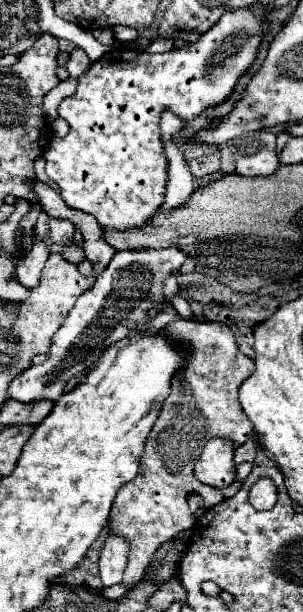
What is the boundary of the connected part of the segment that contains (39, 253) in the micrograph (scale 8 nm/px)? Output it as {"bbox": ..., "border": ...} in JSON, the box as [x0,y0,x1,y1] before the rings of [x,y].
{"bbox":[17,242,49,288],"border":[[[43,242],[35,244],[25,256],[19,258],[19,262],[17,262],[17,280],[25,288],[39,286],[39,276],[41,276],[41,270],[43,270],[47,258],[49,258],[47,246]]]}

